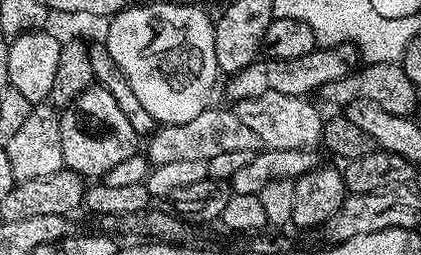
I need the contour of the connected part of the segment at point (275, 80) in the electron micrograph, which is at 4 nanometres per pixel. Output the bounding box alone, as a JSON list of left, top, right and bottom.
[228,43,358,102]

